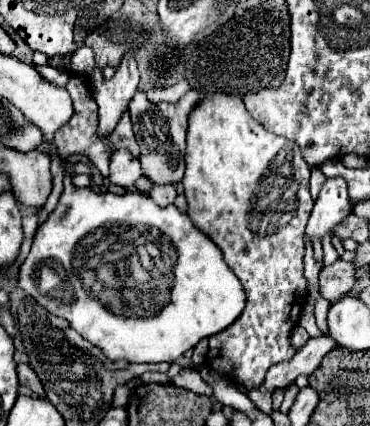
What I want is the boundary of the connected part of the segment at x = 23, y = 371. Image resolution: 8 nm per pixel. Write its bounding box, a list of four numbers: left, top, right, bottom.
[18,364,46,400]

